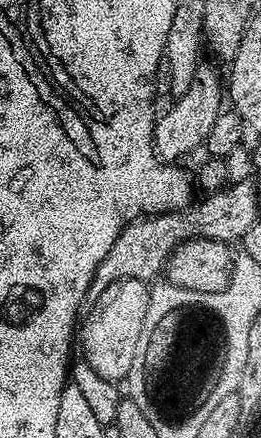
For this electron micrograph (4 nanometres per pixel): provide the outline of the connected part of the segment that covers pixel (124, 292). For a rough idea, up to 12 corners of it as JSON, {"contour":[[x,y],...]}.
{"contour":[[121,279],[96,295],[79,348],[120,383],[136,367],[150,285]]}

